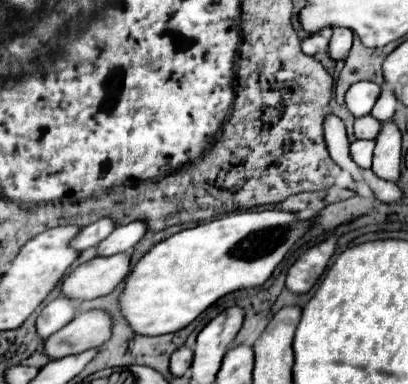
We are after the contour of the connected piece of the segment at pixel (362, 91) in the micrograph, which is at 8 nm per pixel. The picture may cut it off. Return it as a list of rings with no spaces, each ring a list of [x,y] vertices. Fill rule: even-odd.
[[[357,82],[353,84],[345,94],[345,106],[351,110],[353,116],[367,116],[373,110],[373,104],[377,102],[377,96],[381,94],[381,86],[373,82]]]

